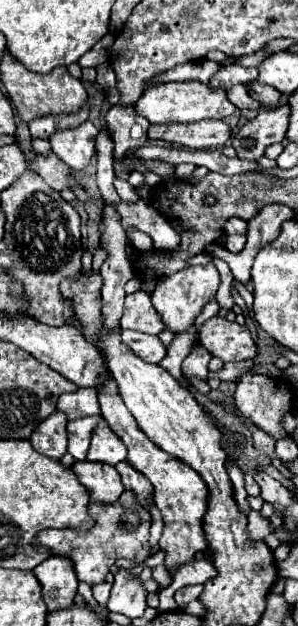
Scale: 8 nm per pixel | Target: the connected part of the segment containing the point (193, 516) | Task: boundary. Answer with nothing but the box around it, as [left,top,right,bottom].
[99,373,209,575]

